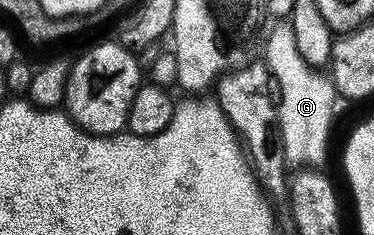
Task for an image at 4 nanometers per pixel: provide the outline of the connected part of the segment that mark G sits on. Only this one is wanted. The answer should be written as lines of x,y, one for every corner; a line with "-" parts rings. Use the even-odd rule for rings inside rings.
276,24
264,54
278,87
278,137
284,148
285,163
292,168
317,168
327,163
330,158
328,133
332,130
332,101
338,98
331,77
302,60
294,44
291,25

